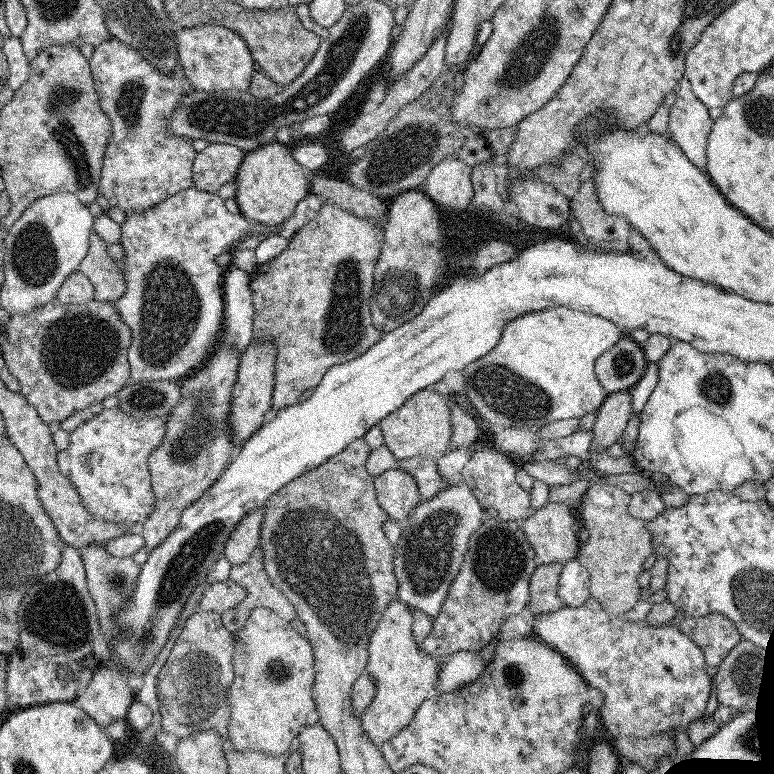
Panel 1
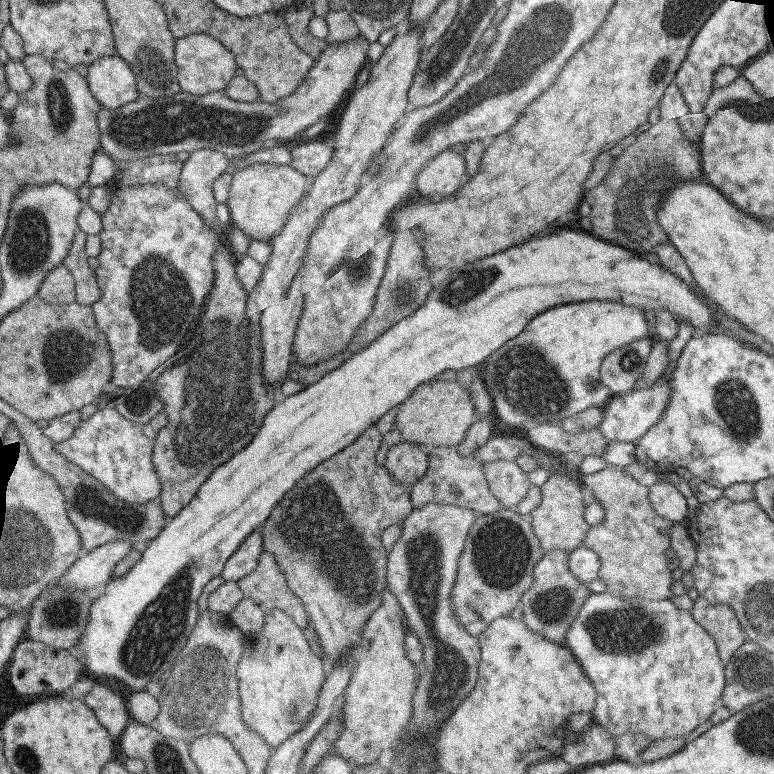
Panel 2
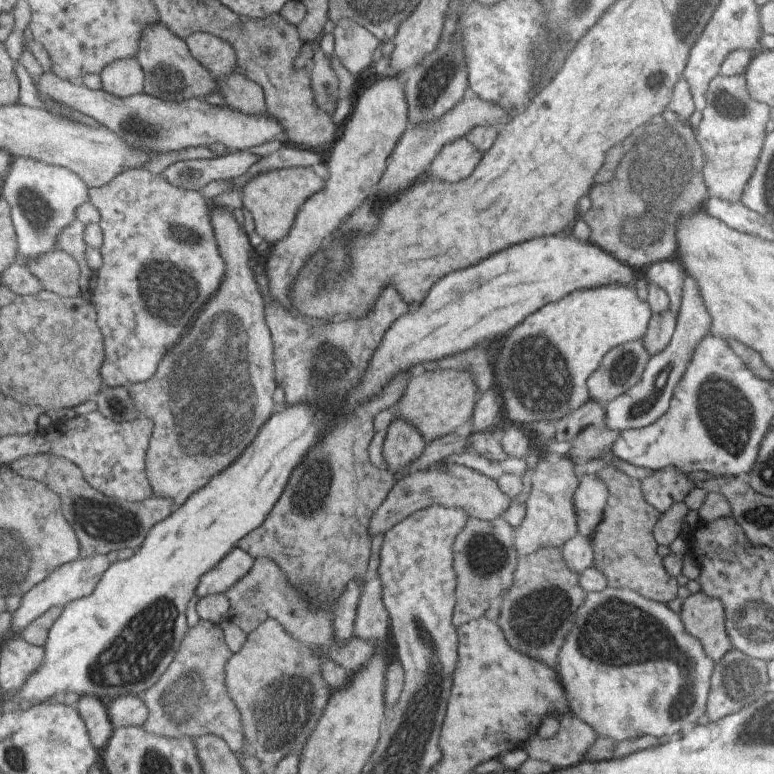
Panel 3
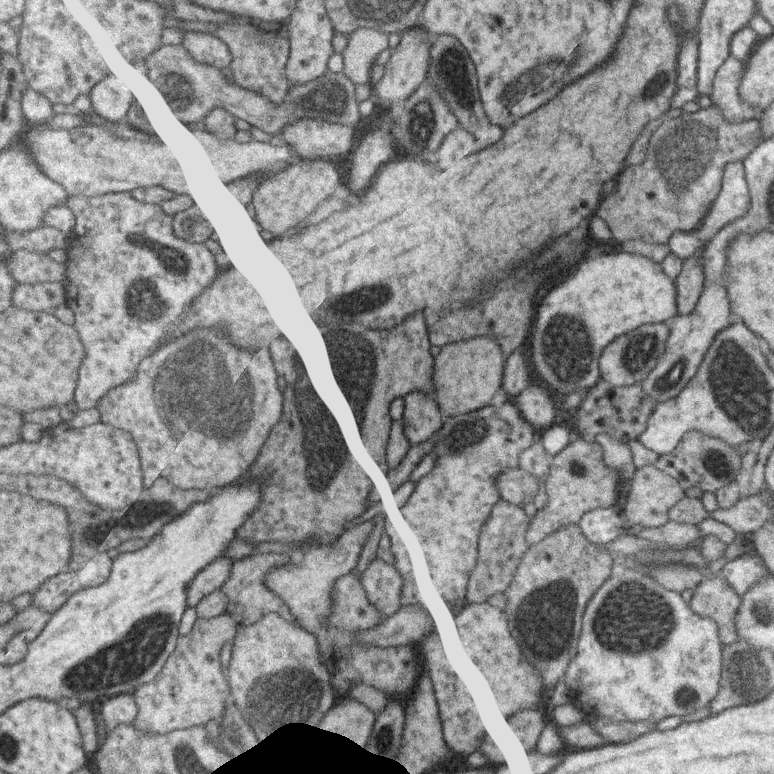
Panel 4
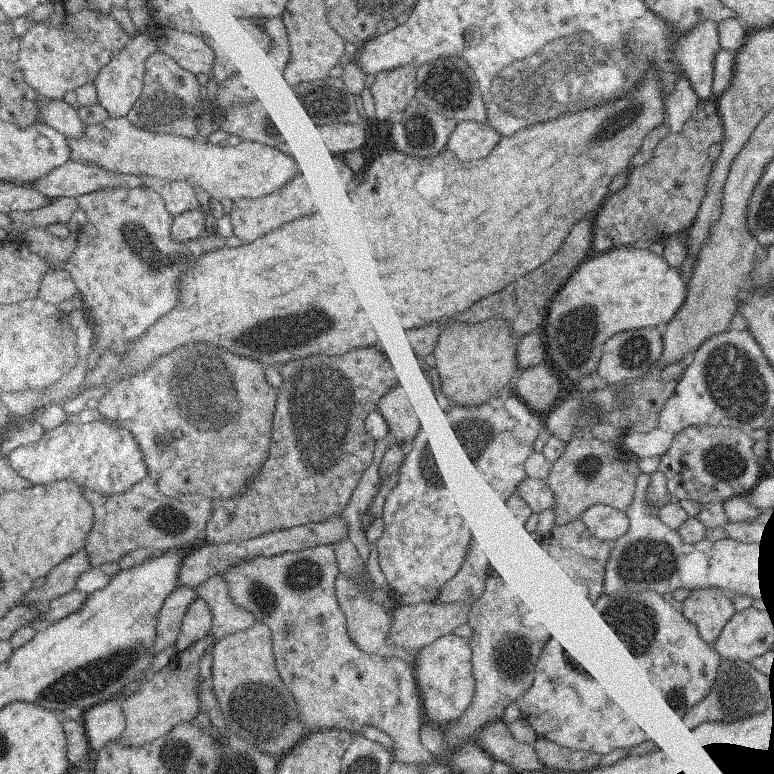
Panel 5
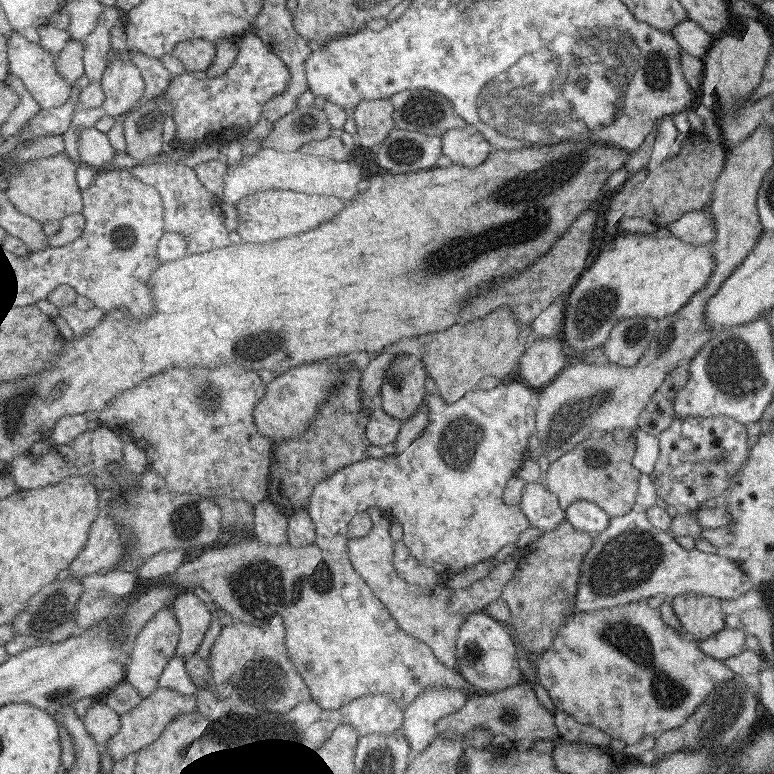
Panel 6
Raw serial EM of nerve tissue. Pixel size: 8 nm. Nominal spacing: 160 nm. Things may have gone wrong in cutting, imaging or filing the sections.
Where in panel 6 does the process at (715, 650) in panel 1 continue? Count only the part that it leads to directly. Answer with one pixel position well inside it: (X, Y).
(701, 617)

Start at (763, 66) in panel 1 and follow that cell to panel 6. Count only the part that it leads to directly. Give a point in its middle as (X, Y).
(538, 60)

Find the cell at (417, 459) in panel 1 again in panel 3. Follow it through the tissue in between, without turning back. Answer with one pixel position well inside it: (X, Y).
(451, 485)

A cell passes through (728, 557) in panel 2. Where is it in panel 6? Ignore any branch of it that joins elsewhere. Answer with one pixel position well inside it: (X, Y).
(729, 643)

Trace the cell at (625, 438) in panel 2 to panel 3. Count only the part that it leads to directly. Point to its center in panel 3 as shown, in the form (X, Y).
(642, 405)

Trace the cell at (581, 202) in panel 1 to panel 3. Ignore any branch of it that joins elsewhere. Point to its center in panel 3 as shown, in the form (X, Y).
(633, 216)

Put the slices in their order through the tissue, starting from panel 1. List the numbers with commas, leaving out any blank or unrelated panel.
1, 2, 3, 4, 5, 6

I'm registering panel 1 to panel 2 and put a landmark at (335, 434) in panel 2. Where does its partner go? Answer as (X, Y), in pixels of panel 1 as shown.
(326, 438)

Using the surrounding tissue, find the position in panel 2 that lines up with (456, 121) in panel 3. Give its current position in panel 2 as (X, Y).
(447, 125)

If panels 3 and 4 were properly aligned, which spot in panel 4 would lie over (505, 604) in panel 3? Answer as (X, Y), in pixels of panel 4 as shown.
(521, 591)

